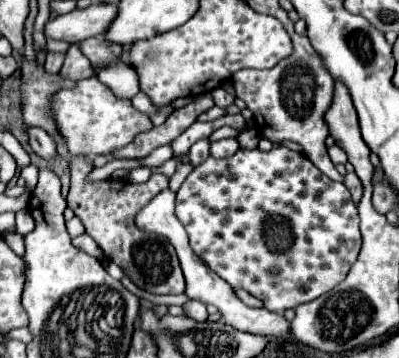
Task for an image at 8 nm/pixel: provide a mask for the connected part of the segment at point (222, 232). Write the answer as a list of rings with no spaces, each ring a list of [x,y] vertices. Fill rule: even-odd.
[[[273,147],[271,151],[263,153],[259,149],[253,151],[243,151],[239,149],[233,157],[227,159],[213,159],[209,157],[205,163],[201,163],[201,167],[195,167],[191,171],[191,175],[183,181],[181,189],[177,191],[177,207],[175,207],[175,215],[177,219],[183,223],[189,241],[191,241],[191,249],[221,277],[225,279],[233,289],[239,289],[239,285],[249,291],[251,295],[259,297],[263,301],[263,305],[273,311],[273,313],[283,313],[289,307],[299,307],[303,303],[315,301],[317,297],[321,297],[323,293],[331,291],[335,285],[339,285],[349,269],[351,263],[357,259],[359,249],[361,249],[361,235],[359,235],[359,215],[357,215],[357,207],[351,201],[351,195],[347,191],[347,187],[343,183],[331,181],[327,175],[323,175],[321,171],[317,171],[317,167],[313,167],[313,163],[309,163],[309,159],[305,159],[305,155],[291,151],[287,147]]]

